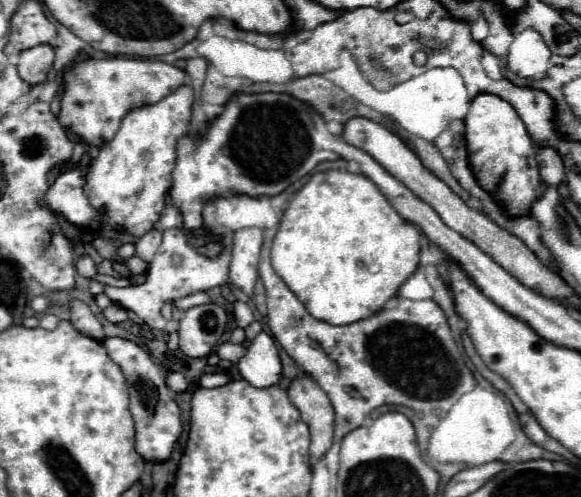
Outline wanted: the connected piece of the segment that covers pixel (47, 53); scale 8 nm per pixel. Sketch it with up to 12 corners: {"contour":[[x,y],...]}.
{"contour":[[51,45],[21,51],[21,79],[43,83],[53,65]]}

